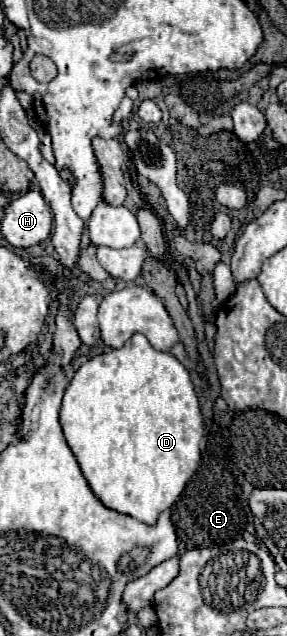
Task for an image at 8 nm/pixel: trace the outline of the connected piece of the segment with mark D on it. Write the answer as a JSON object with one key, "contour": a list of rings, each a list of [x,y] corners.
{"contour":[[[143,334],[131,336],[131,340],[127,340],[127,344],[119,350],[111,350],[111,352],[105,352],[101,356],[93,356],[87,364],[83,364],[75,372],[73,380],[69,382],[69,386],[65,390],[59,420],[61,420],[61,426],[63,426],[65,440],[71,448],[71,452],[75,454],[77,462],[79,462],[79,468],[81,468],[85,480],[89,482],[89,488],[101,500],[101,504],[115,510],[115,512],[119,512],[119,514],[131,516],[131,518],[135,518],[135,520],[139,520],[147,526],[155,526],[159,514],[169,510],[175,504],[175,500],[181,496],[185,484],[189,482],[189,478],[193,476],[193,472],[197,470],[197,464],[201,460],[200,444],[203,442],[205,430],[203,424],[201,424],[201,410],[199,410],[199,402],[197,402],[195,390],[193,390],[193,384],[189,380],[189,372],[185,370],[185,366],[173,354],[159,352],[159,350],[151,348],[151,344],[147,342],[147,338]]]}

